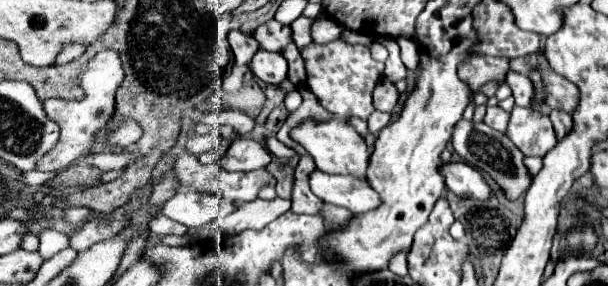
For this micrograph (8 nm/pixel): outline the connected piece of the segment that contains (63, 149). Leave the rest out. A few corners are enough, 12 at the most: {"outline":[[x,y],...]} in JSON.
{"outline":[[118,53],[84,65],[80,101],[44,101],[60,127],[38,161],[58,171],[88,155],[94,133],[114,113],[125,73]]}

